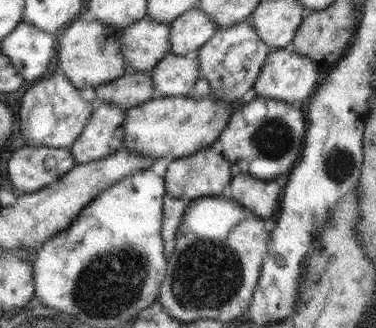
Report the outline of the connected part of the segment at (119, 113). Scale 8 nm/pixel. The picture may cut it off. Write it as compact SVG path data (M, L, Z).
M94 100L90 120L69 149L75 163L101 160L119 152L125 135L125 115L126 110L115 104Z

